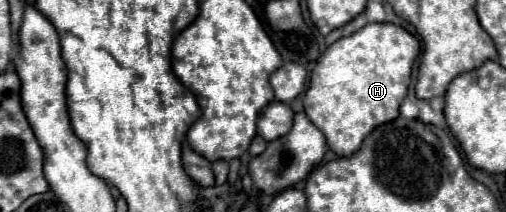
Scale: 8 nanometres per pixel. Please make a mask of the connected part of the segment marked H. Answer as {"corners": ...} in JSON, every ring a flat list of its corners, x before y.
{"corners":[[367,23,357,33,335,41,323,53,323,57,311,71,309,91,303,97,303,107,311,123,321,129,327,145,339,157,353,155,361,147,361,141,369,135,369,129,375,129,377,125,381,125,381,121,393,121,393,117,399,115,399,105,407,95,407,85,411,81,411,69,417,55,419,39,395,23]]}

